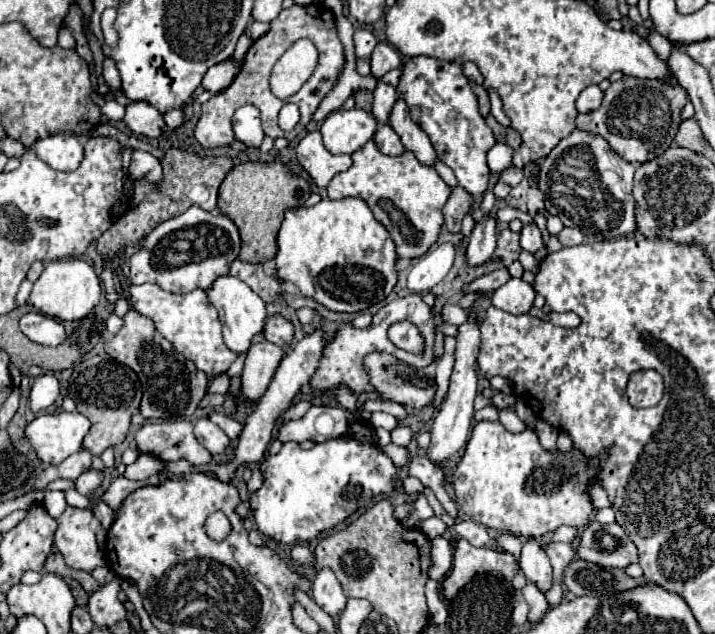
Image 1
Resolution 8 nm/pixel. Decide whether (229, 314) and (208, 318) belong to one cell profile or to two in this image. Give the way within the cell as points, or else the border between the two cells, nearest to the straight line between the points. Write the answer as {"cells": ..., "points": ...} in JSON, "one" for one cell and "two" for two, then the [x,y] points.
{"cells":"two","points":[[207,292],[209,302],[218,310],[226,347],[239,355]]}

